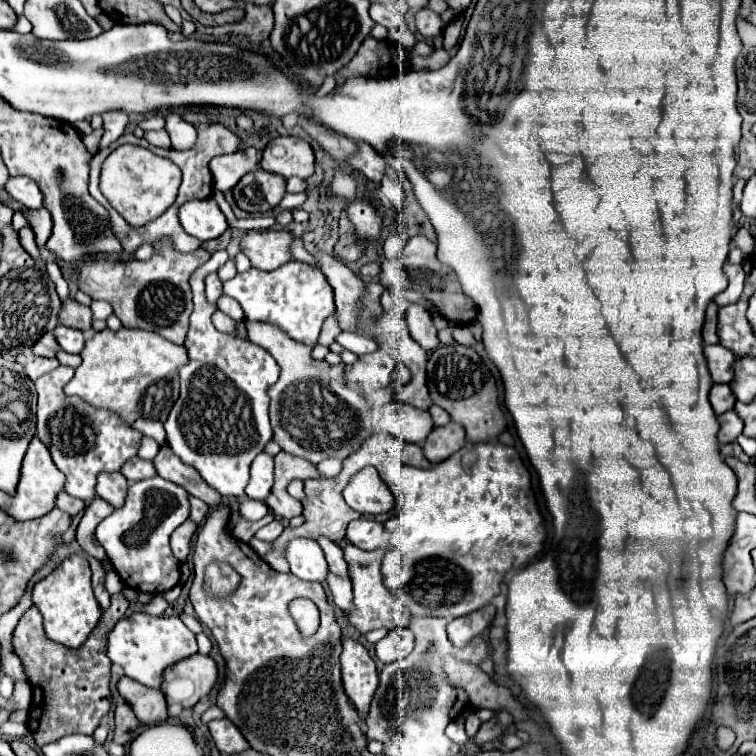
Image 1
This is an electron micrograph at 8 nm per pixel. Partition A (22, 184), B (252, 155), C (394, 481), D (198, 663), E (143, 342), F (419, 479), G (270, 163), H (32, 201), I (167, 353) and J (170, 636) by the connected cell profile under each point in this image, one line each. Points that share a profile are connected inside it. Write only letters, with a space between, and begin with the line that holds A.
A H
B
C F
D
E I
G
J

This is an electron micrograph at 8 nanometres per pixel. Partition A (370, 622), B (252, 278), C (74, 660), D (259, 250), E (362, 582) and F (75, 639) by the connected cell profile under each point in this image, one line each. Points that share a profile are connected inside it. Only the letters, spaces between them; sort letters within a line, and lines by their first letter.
A E
B
C
D
F

